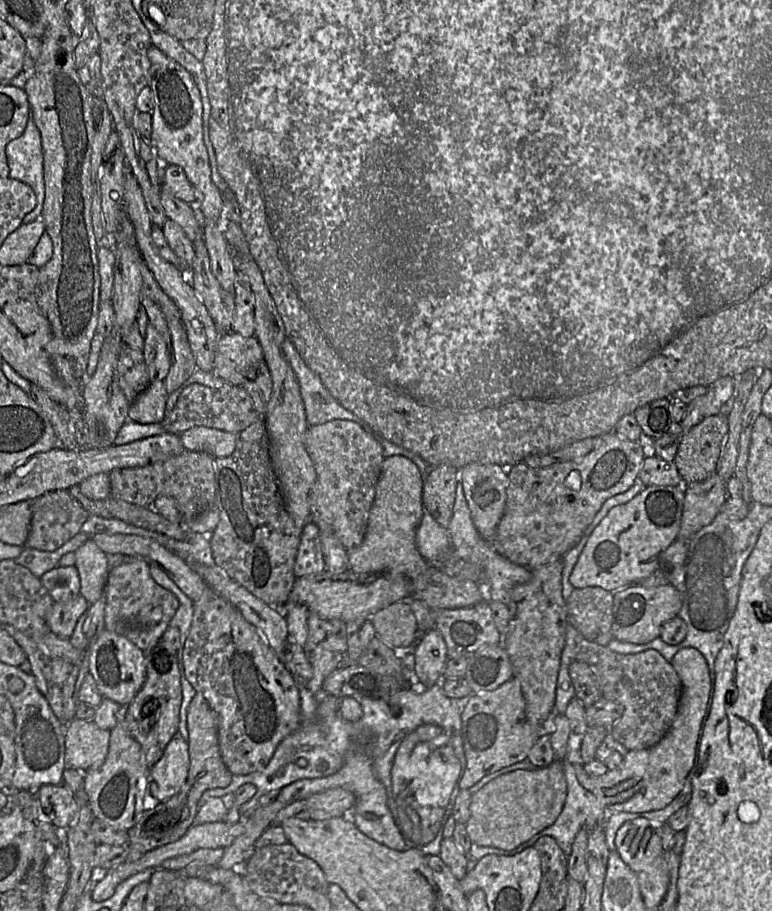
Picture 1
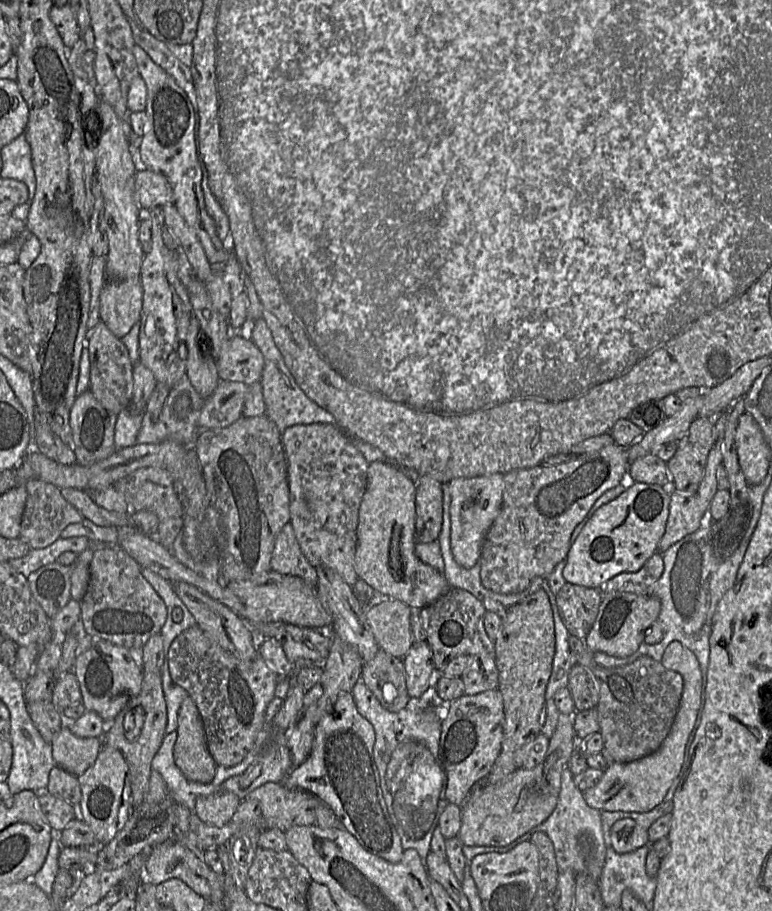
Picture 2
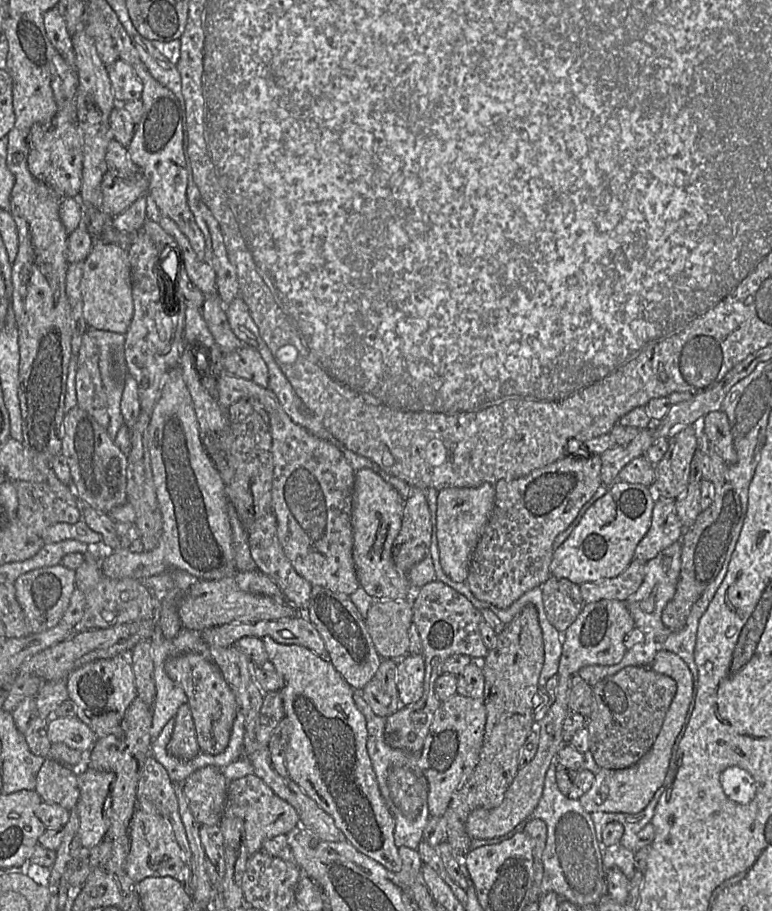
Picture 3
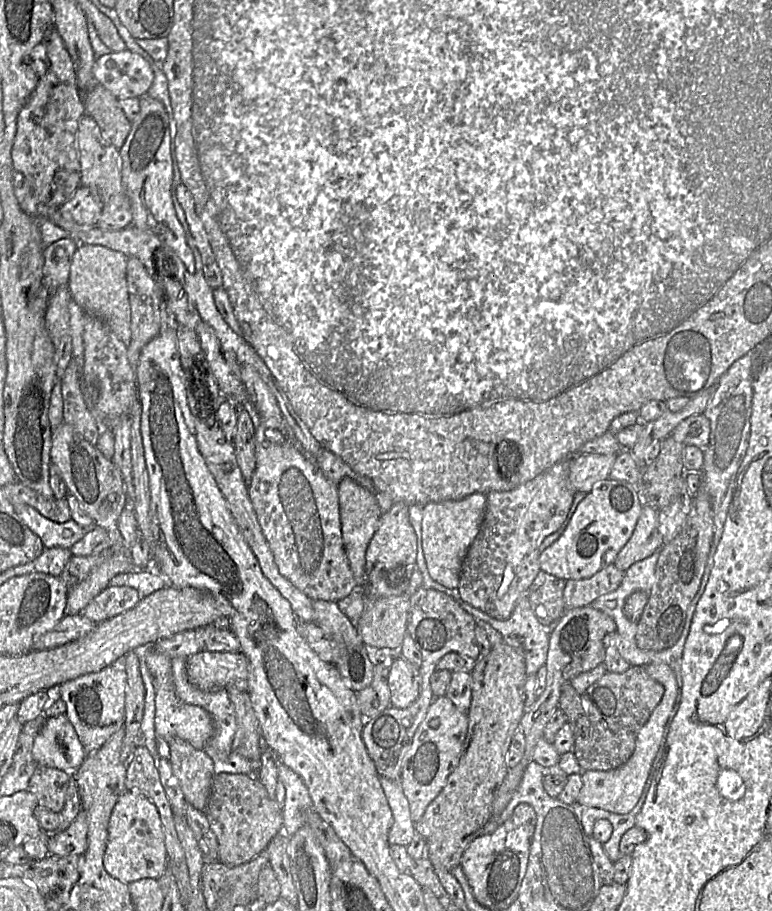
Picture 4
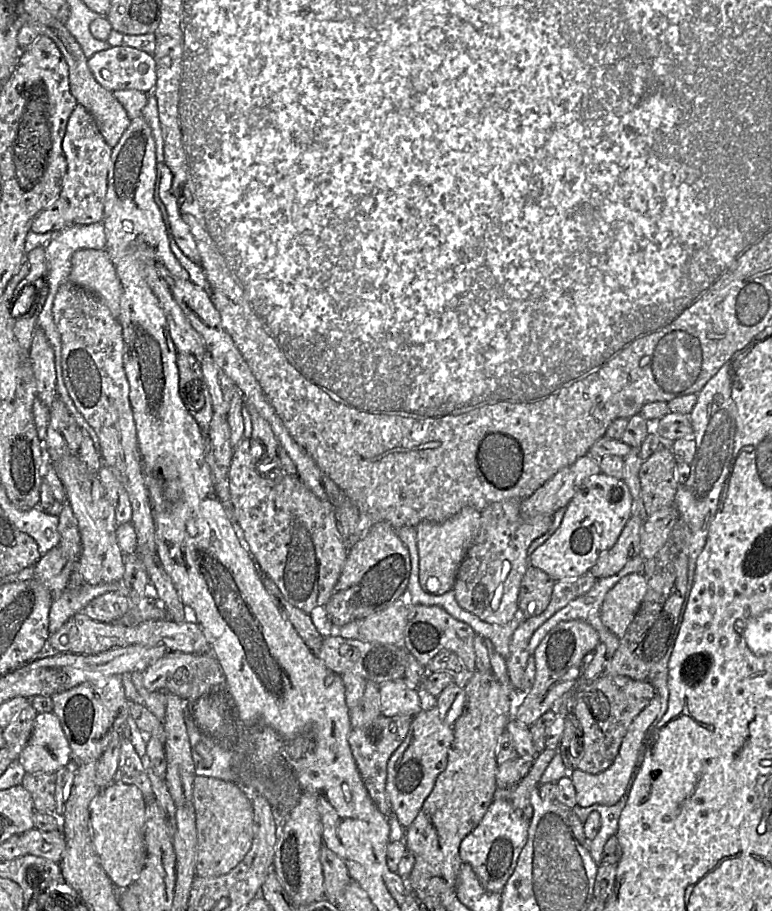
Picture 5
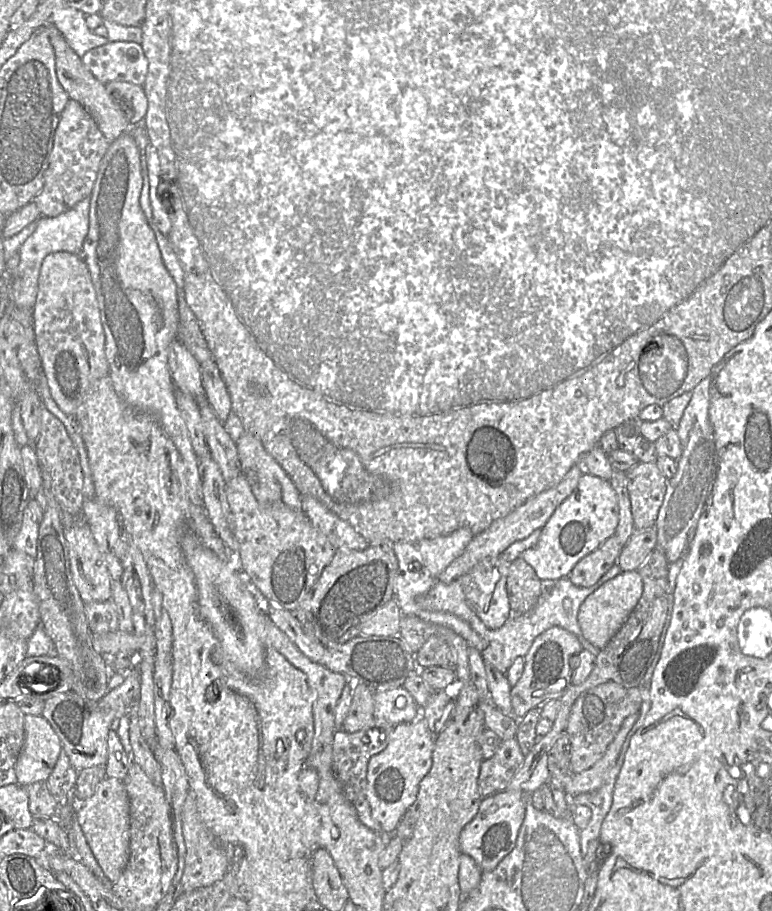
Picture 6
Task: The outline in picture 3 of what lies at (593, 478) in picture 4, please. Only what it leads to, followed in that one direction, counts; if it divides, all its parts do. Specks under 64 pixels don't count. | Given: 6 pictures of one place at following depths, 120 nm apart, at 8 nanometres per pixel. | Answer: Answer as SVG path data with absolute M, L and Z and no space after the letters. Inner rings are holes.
M654 423L643 429L629 443L615 445L606 452L600 454L601 457L601 481L602 485L612 485L617 479L620 470L633 459L645 456L646 451L655 442Z

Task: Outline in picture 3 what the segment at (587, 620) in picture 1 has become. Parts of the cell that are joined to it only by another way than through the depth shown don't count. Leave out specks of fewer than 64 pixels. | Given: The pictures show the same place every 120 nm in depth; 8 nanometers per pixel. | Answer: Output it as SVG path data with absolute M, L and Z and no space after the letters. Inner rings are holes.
M551 575L541 585L543 606L551 625L564 632L586 605L578 584Z

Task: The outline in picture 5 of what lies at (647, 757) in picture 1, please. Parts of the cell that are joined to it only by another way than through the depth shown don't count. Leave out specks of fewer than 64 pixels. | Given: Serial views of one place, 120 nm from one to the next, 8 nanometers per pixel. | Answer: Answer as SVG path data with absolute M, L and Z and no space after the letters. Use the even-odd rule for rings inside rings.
M656 695L649 705L638 714L629 726L621 743L618 755L608 769L598 774L587 773L579 769L570 771L569 777L576 790L576 801L578 805L581 807L588 807L594 804L612 806L617 804L625 794L628 794L644 758L649 730L661 718L661 706L661 700Z

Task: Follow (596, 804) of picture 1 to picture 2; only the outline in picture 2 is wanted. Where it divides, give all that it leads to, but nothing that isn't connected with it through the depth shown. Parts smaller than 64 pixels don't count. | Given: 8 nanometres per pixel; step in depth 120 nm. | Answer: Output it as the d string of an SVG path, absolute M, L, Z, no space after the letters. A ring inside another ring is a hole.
M570 769L562 772L561 790L557 805L552 814L541 824L530 831L545 832L554 845L559 872L572 870L576 875L586 873L599 881L603 872L606 857L601 811L590 807L578 786L574 783L574 775Z

